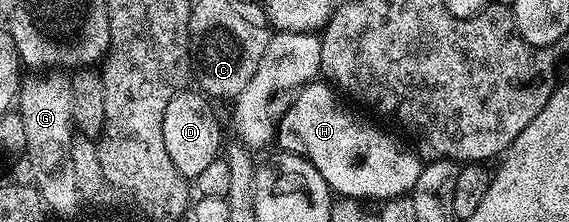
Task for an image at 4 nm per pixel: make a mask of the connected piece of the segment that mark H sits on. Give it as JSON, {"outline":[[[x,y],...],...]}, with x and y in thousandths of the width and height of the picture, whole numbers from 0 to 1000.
{"outline":[[[552,369],[536,383],[513,437],[508,486],[494,518],[487,559],[483,649],[494,685],[513,685],[517,703],[531,703],[575,820],[575,838],[594,887],[631,901],[636,910],[675,910],[724,869],[729,820],[736,820],[736,784],[743,725],[724,662],[703,649],[691,613],[682,613],[670,577],[633,541],[620,505],[612,505],[598,468],[594,419],[576,374]]]}

